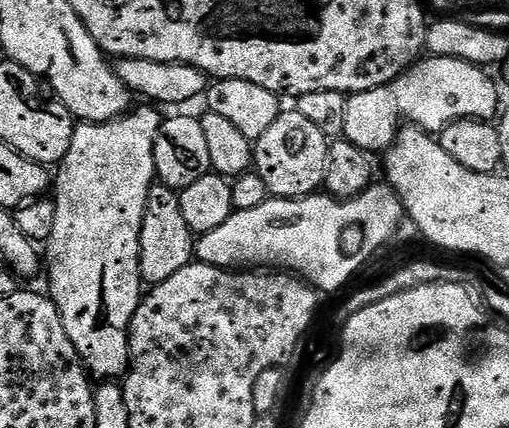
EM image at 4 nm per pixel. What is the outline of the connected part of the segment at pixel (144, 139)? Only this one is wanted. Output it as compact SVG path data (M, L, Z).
M133 107L127 114L116 120L108 120L105 124L77 123L70 150L66 150L66 158L60 161L54 172L54 199L56 201L56 213L54 214L54 231L46 242L46 276L48 272L48 288L50 299L56 303L58 314L62 318L62 326L66 326L66 338L74 342L74 350L78 350L84 367L96 378L120 378L129 371L130 357L128 355L128 327L138 310L142 299L142 281L140 279L140 235L142 234L142 222L144 221L144 207L146 198L150 194L152 185L157 179L156 163L154 162L154 142L158 138L158 130L162 123L162 116L155 112L155 107Z

